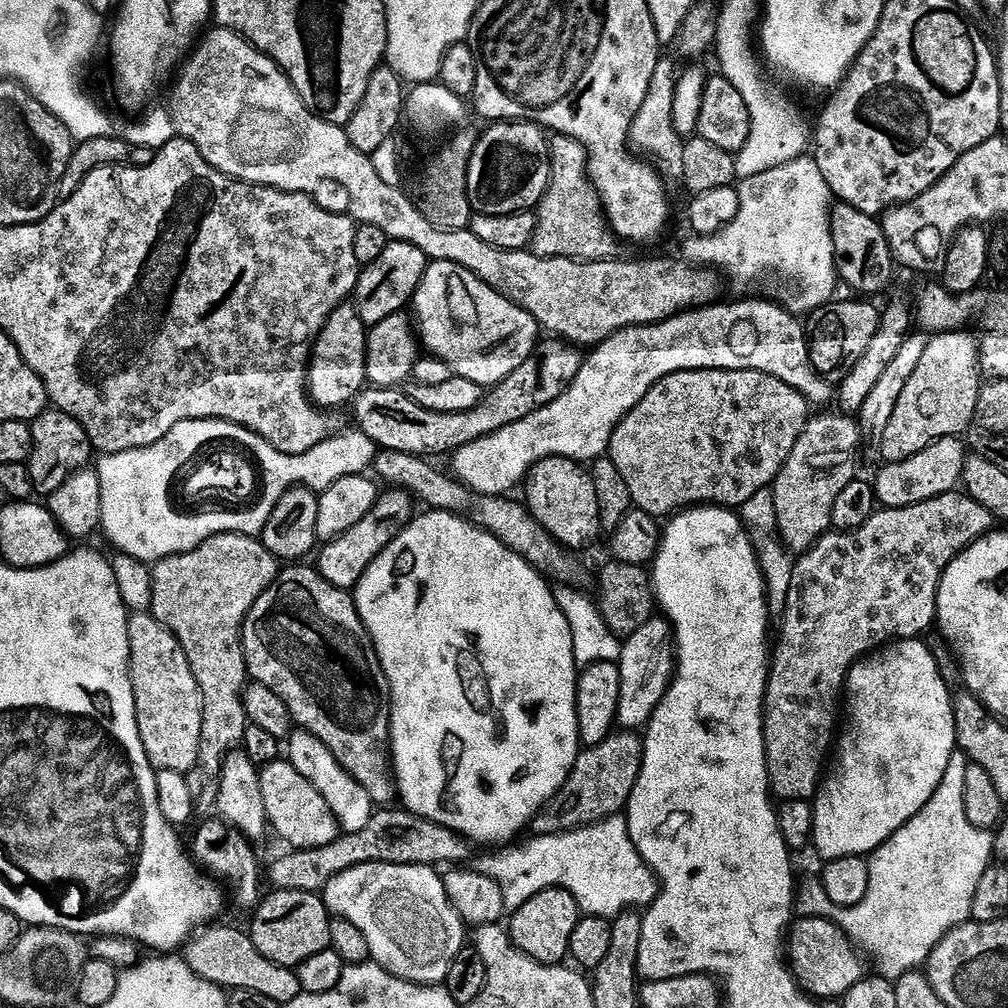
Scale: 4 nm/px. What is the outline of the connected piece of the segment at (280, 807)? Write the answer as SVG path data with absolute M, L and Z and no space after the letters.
M287 759L263 765L260 768L260 785L271 831L277 832L288 846L296 850L317 848L334 842L341 835L340 823L334 818L330 806L326 806L326 798L322 798L322 794L318 794L318 790L310 786L310 782L306 782L306 778L302 778Z

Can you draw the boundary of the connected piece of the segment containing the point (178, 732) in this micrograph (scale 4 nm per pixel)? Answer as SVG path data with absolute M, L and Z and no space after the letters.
M144 610L129 615L130 678L134 686L134 706L142 746L157 770L191 773L198 765L198 750L202 738L202 690L178 638L162 622Z

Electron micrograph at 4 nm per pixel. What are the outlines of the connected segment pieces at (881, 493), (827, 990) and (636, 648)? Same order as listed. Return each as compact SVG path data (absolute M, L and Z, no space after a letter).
M951 436L926 446L926 450L902 462L885 463L884 469L874 479L877 501L885 508L905 508L953 491L964 475L966 451L964 452L963 443L965 444L963 439Z
M808 916L805 920L795 921L790 938L790 967L796 978L813 997L821 1001L822 999L832 1000L835 996L836 999L842 998L851 988L865 980L866 970L864 970L864 960L860 955L862 952L856 941L852 940L831 918L824 917L823 920L820 916Z
M653 622L634 630L634 634L627 636L623 644L624 649L620 652L620 658L618 657L621 697L618 698L615 723L624 730L644 730L651 722L654 710L658 710L660 697L666 694L666 690L672 684L674 637L667 623Z

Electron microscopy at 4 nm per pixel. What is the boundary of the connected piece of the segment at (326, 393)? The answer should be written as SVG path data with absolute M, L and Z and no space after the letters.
M351 303L337 306L328 316L324 329L314 341L308 365L308 395L315 407L321 410L351 405L364 391L366 374L366 342L368 328L362 322L358 310Z

